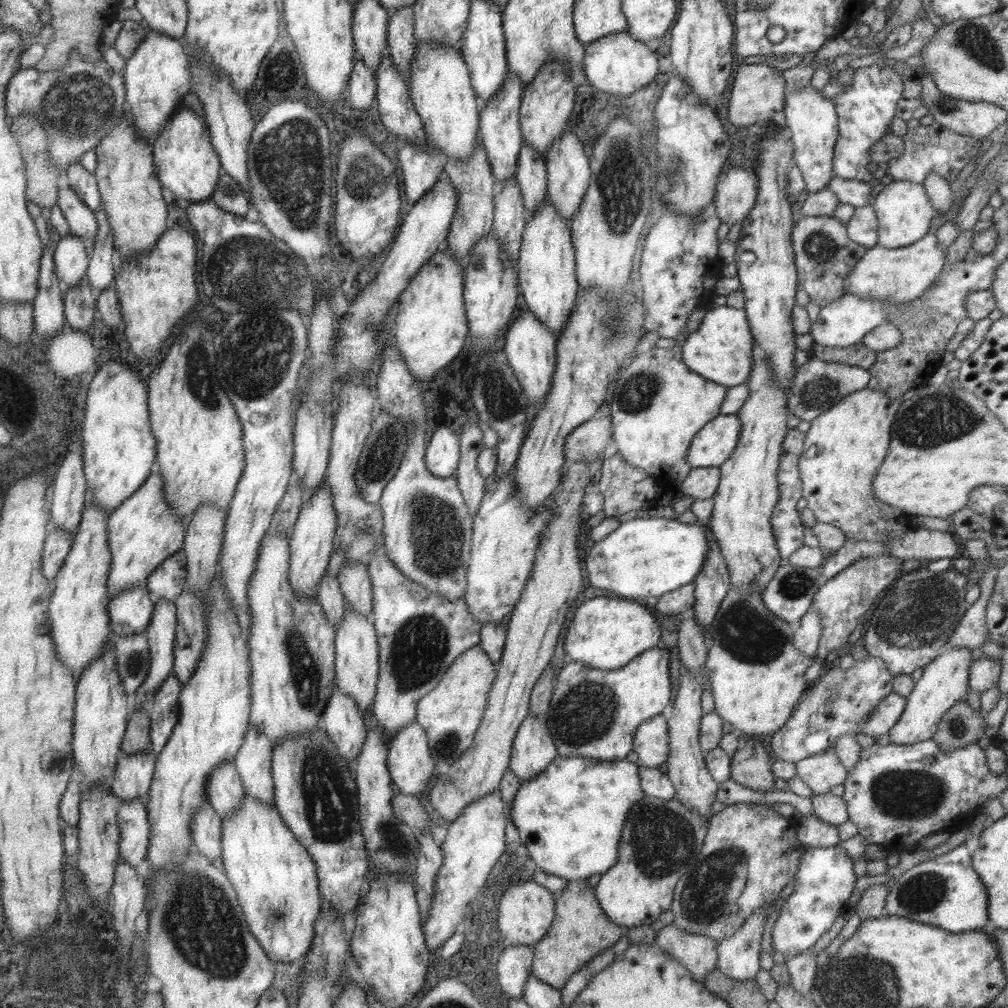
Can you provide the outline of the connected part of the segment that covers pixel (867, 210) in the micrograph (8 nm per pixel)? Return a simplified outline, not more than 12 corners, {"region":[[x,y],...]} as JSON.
{"region":[[873,206],[856,208],[847,235],[856,244],[878,242]]}

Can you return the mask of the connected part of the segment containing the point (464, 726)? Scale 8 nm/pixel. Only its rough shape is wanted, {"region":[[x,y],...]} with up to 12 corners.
{"region":[[478,644],[417,702],[435,773],[474,742],[497,666]]}

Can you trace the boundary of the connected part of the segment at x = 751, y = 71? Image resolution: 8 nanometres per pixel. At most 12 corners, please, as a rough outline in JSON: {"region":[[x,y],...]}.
{"region":[[742,64],[732,84],[734,126],[770,121],[784,110],[783,72]]}

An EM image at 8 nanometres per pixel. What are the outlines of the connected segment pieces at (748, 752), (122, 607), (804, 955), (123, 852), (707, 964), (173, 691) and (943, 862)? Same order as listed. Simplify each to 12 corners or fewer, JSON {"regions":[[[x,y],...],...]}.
{"regions":[[[758,738],[731,756],[731,778],[774,790],[772,761]],[[146,583],[109,599],[118,635],[144,633],[155,598]],[[812,948],[785,959],[791,985],[808,998],[818,970]],[[146,799],[122,800],[119,854],[134,868],[146,858]],[[672,923],[655,942],[697,981],[717,967],[718,942]],[[168,675],[153,698],[150,748],[164,748],[177,725],[182,688]],[[963,844],[895,878],[886,914],[952,933],[990,926]]]}

